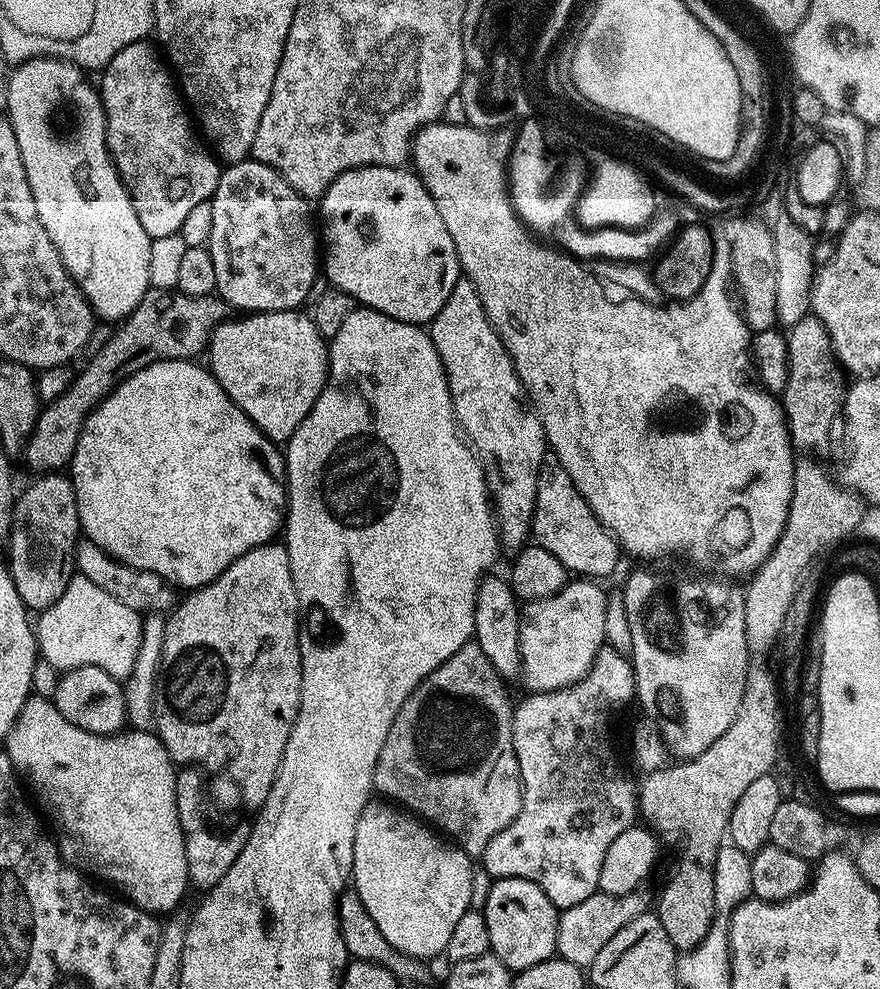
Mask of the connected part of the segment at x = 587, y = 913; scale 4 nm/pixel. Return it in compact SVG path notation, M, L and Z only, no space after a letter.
M598 891L586 902L578 902L578 906L570 906L559 913L560 925L556 931L556 951L559 959L569 960L577 966L590 966L602 946L626 926L634 918L638 918L646 910L646 904L640 894L630 896L607 896L605 892Z

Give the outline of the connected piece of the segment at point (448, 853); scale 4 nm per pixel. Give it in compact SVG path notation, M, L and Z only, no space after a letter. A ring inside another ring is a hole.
M373 803L365 808L358 818L358 826L354 830L354 862L350 884L361 899L366 913L374 920L374 925L378 926L382 937L386 938L386 942L394 950L403 956L412 957L416 962L428 962L431 956L436 956L439 952L440 955L447 953L450 934L458 923L458 918L462 918L462 914L471 909L474 860L461 848L457 848L455 843L437 835L415 815L391 803L380 803L384 804Z

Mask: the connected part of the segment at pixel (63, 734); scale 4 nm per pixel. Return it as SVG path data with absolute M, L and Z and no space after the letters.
M39 694L33 695L28 704L25 705L20 719L17 721L13 732L6 741L6 751L8 757L11 758L13 766L17 773L48 803L50 811L56 815L56 820L84 847L86 855L92 859L92 864L109 880L112 884L117 884L121 888L119 891L131 903L137 904L139 908L143 908L145 912L153 914L161 914L160 912L168 912L171 908L176 908L180 904L180 899L184 896L184 891L190 888L188 879L188 859L186 858L186 846L184 845L184 835L182 834L182 826L180 825L180 815L178 814L178 806L176 805L176 774L177 769L174 767L174 761L168 757L168 751L164 749L164 743L160 737L152 732L135 731L130 734L113 734L110 736L98 736L93 732L82 730L78 726L74 726L64 717L64 715L56 709L55 703L51 699L43 700Z

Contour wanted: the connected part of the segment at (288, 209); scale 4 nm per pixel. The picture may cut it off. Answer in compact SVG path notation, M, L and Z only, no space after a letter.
M249 158L237 164L227 165L221 171L220 181L216 187L215 194L212 195L210 203L212 213L214 214L214 222L210 226L210 238L206 247L210 258L214 258L214 278L216 279L216 292L219 299L223 300L225 304L231 306L233 309L241 308L239 311L244 314L254 312L291 312L299 309L301 307L300 303L304 299L307 301L313 295L312 287L316 284L316 272L318 276L318 232L317 229L316 232L312 229L312 216L314 220L314 212L313 209L312 212L308 209L309 201L301 196L299 192L295 192L290 186L290 182L286 182L286 178L279 176L270 166Z

